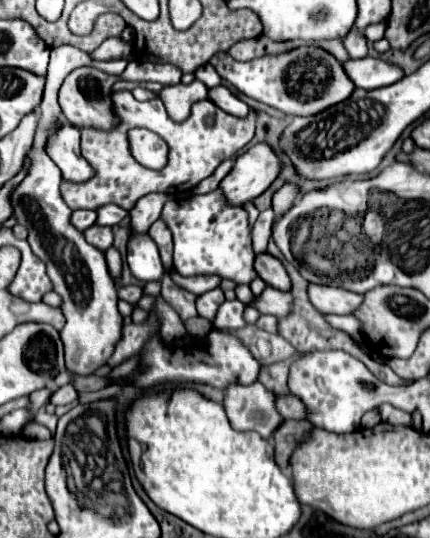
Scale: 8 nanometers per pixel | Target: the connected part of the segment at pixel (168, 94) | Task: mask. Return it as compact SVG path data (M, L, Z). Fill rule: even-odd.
M194 80L192 84L166 86L160 92L160 98L162 98L170 118L176 120L176 122L182 122L190 114L190 106L194 102L200 102L200 100L208 98L208 88L200 80Z

